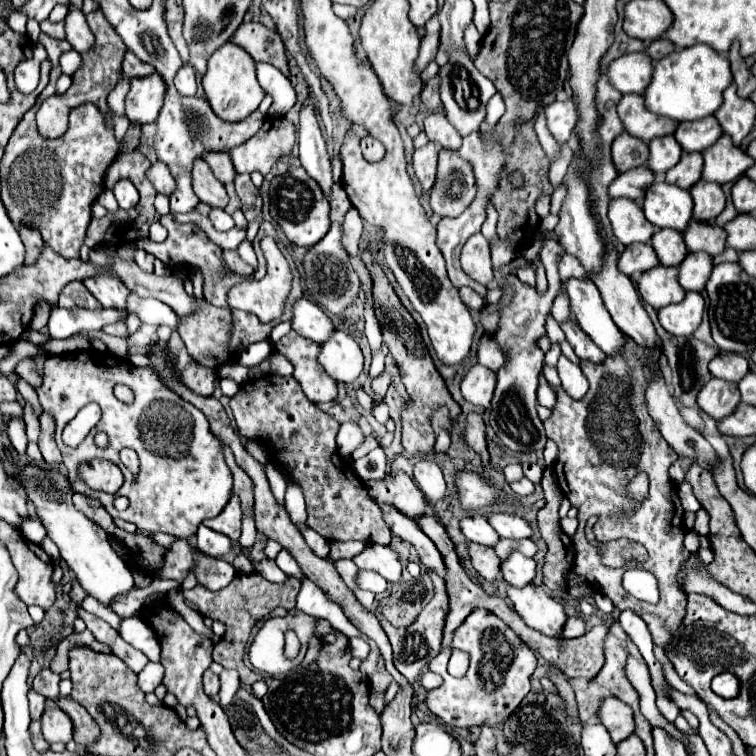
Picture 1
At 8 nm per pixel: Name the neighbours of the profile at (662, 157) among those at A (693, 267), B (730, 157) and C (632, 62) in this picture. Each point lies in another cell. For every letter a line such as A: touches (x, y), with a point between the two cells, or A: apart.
A: apart
B: apart
C: apart

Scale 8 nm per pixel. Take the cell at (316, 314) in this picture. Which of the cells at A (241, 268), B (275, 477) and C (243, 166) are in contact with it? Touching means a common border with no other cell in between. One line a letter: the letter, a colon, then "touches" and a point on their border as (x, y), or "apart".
A: apart
B: apart
C: apart

